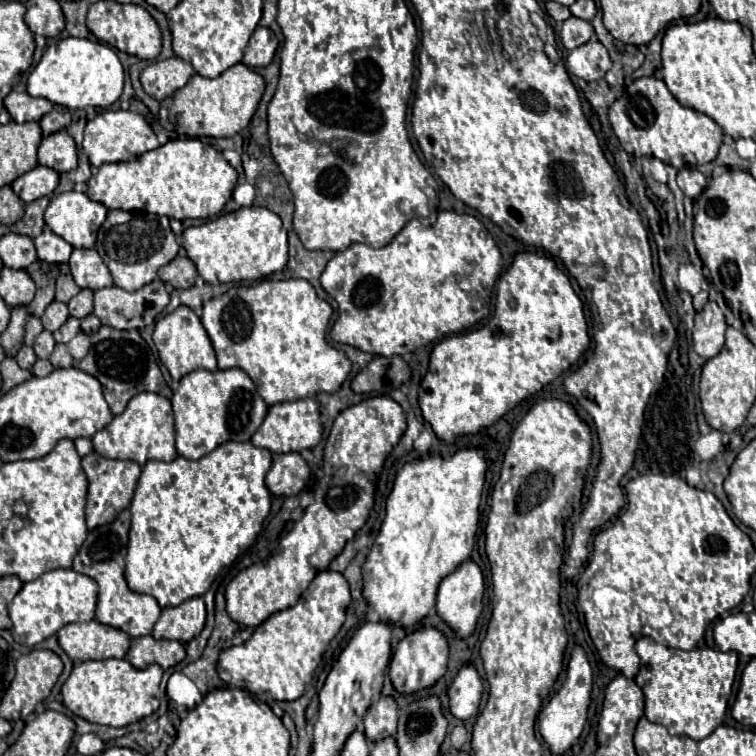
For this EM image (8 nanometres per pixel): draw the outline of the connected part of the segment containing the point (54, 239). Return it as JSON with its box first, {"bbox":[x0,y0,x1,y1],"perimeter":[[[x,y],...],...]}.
{"bbox":[34,226,72,264],"perimeter":[[[48,226],[42,230],[40,236],[34,238],[34,244],[38,250],[38,258],[44,262],[54,262],[54,264],[68,262],[72,254],[72,246],[58,234],[54,234]]]}

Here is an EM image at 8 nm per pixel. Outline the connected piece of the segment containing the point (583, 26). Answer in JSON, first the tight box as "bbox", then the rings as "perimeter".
{"bbox":[560,16,594,50],"perimeter":[[[570,16],[564,24],[562,24],[562,30],[560,30],[560,40],[564,44],[566,50],[574,50],[576,46],[582,46],[584,42],[592,40],[594,38],[594,28],[590,22],[582,20],[582,18],[576,18],[576,16]]]}

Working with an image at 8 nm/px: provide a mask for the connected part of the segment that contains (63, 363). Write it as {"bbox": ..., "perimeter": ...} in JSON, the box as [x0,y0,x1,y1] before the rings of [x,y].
{"bbox":[50,344,74,368],"perimeter":[[[56,344],[54,352],[50,354],[50,362],[52,362],[54,368],[70,368],[74,364],[74,360],[72,360],[66,344]]]}

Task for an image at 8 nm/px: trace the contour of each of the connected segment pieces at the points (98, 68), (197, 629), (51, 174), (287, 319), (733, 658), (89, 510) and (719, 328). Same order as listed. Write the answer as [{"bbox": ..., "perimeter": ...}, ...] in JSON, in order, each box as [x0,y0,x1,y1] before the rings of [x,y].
[{"bbox":[28,36,124,110],"perimeter":[[[72,36],[50,44],[28,78],[28,94],[36,98],[46,98],[52,104],[68,106],[70,110],[86,106],[108,108],[120,98],[122,86],[124,86],[124,68],[116,56],[116,50],[102,42]]]},{"bbox":[152,596,206,644],"perimeter":[[[196,596],[182,602],[180,606],[162,608],[162,616],[158,618],[152,636],[156,640],[166,638],[166,640],[178,640],[186,644],[202,632],[204,620],[206,620],[204,600]]]},{"bbox":[12,164,58,204],"perimeter":[[[40,164],[36,168],[32,168],[30,172],[22,174],[20,178],[16,178],[16,182],[12,184],[14,192],[26,204],[52,194],[56,190],[56,186],[58,186],[58,172],[48,166],[40,166]]]},{"bbox":[202,280,352,406],"perimeter":[[[260,280],[252,286],[234,286],[218,298],[204,304],[202,324],[216,350],[218,368],[242,368],[256,384],[268,406],[292,402],[298,398],[316,396],[318,392],[336,392],[348,378],[352,362],[342,350],[326,342],[326,328],[332,316],[332,306],[322,300],[308,280]]]},{"bbox":[634,636,738,740],"perimeter":[[[648,636],[636,642],[636,652],[640,656],[640,672],[634,680],[644,692],[644,716],[650,722],[666,726],[670,734],[686,734],[694,740],[706,738],[722,724],[738,668],[736,652],[716,652],[712,648],[686,652],[662,646]]]},{"bbox":[82,450,140,528],"perimeter":[[[94,450],[82,458],[82,468],[88,476],[88,502],[86,502],[86,524],[88,528],[104,526],[112,522],[122,510],[126,510],[132,502],[132,494],[136,490],[136,482],[140,478],[140,464],[132,460],[110,460],[102,458]]]},{"bbox":[692,300,726,358],"perimeter":[[[710,300],[702,312],[696,314],[694,330],[692,330],[692,344],[694,350],[702,358],[714,358],[722,346],[724,346],[724,332],[726,332],[726,320],[722,310],[714,300]]]}]

